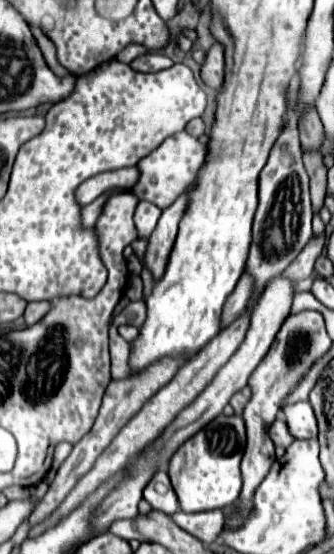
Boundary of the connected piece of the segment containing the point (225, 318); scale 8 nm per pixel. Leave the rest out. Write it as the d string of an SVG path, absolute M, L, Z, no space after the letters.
M243 273L243 277L239 279L235 291L229 295L229 299L227 299L225 305L223 305L221 329L225 329L227 325L231 325L231 323L233 323L233 321L247 309L251 291L253 291L253 279L251 279L247 273Z

